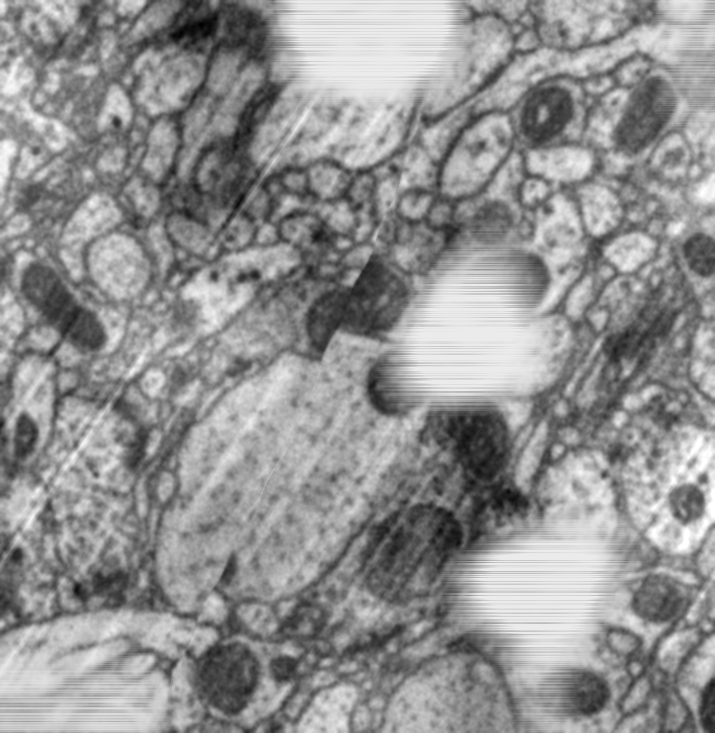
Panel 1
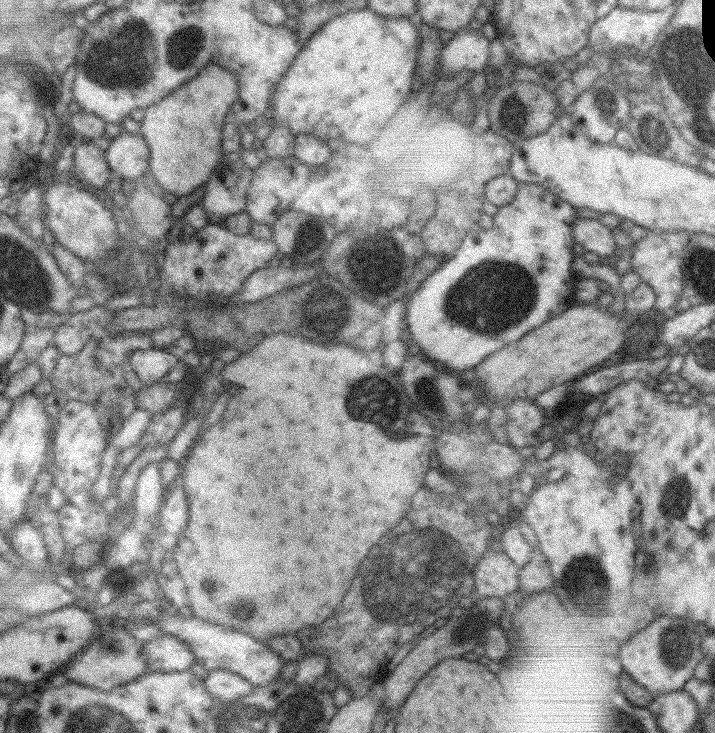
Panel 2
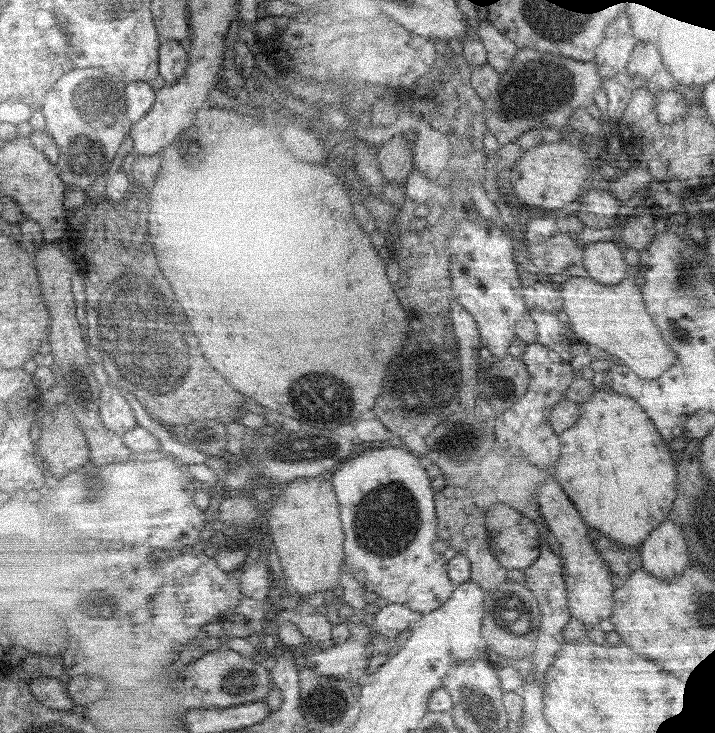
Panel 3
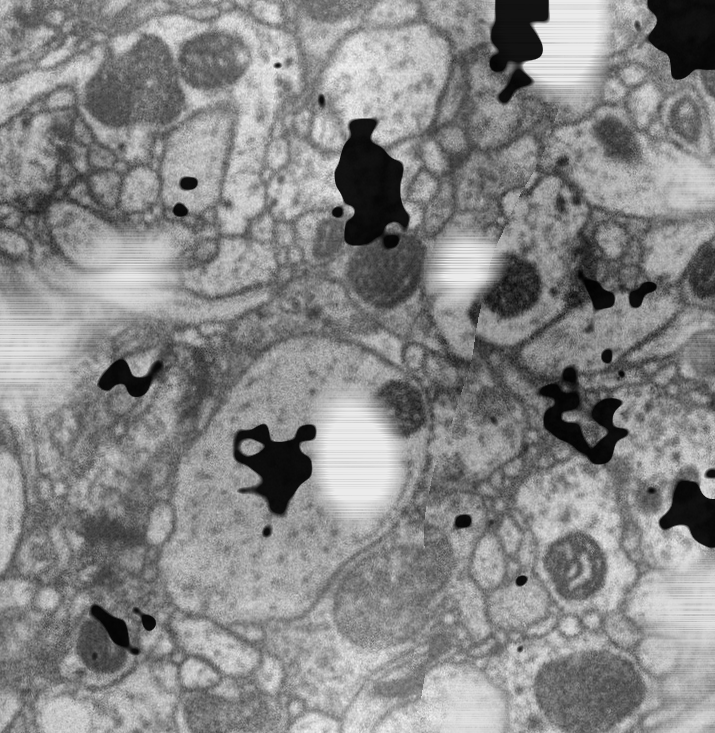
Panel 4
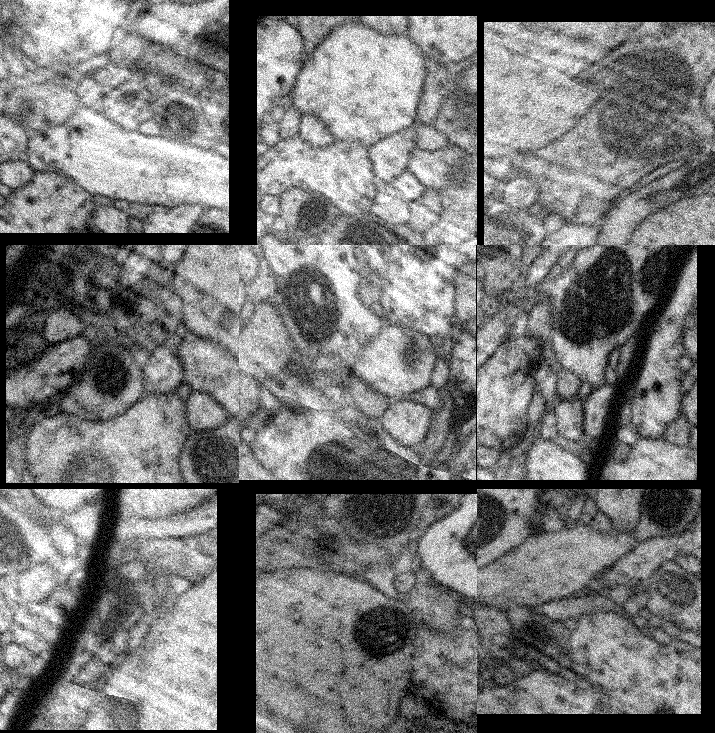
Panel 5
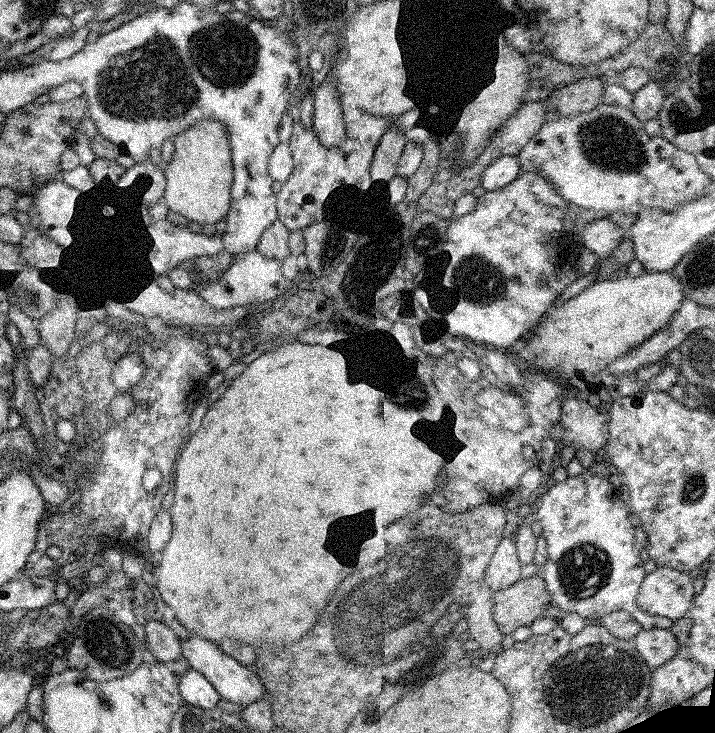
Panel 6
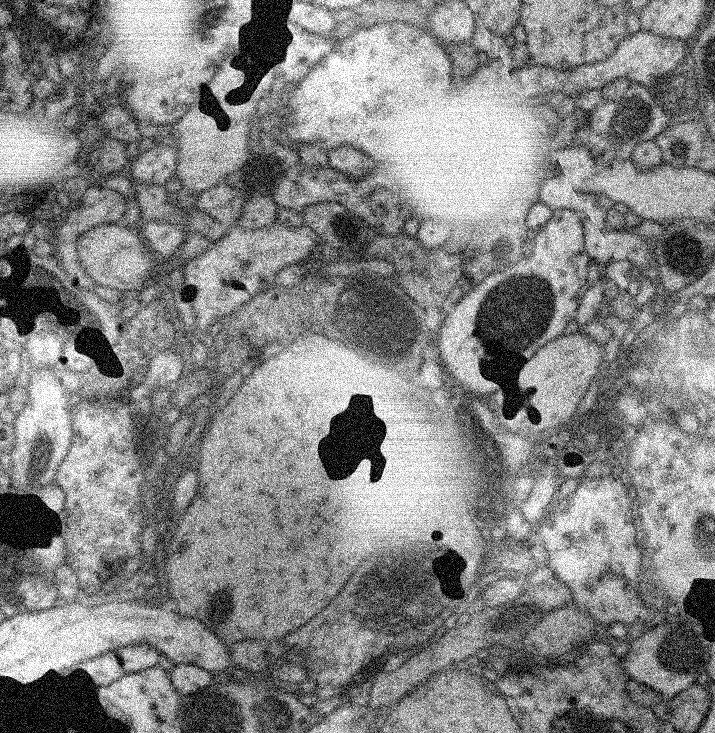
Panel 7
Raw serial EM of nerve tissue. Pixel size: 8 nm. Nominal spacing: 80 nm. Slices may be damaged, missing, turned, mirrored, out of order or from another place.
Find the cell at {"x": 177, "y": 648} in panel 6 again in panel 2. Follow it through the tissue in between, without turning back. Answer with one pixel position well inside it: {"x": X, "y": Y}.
{"x": 169, "y": 655}

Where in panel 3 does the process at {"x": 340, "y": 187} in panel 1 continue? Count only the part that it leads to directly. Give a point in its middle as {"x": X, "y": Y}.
{"x": 567, "y": 414}

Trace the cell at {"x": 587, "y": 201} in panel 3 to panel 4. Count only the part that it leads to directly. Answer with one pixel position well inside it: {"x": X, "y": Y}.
{"x": 107, "y": 186}

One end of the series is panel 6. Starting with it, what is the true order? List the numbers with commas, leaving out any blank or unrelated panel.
6, 4, 5, 2, 3, 7, 1

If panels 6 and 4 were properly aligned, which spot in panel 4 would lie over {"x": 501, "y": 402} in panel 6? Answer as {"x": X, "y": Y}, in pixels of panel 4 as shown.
{"x": 496, "y": 395}

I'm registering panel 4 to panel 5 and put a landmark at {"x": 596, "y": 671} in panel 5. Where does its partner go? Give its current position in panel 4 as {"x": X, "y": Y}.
{"x": 627, "y": 443}

